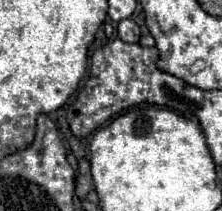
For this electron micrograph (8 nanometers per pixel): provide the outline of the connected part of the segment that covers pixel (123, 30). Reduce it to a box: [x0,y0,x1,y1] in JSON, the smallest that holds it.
[118,19,140,43]

